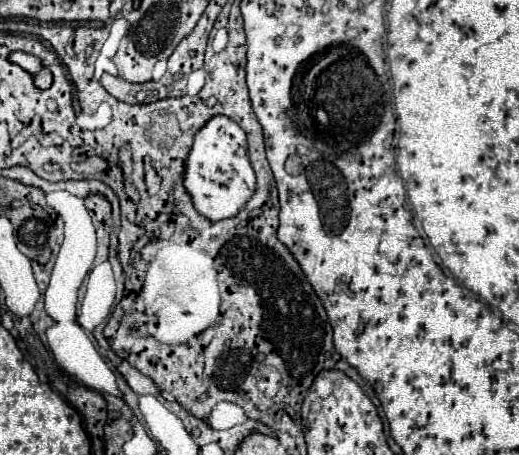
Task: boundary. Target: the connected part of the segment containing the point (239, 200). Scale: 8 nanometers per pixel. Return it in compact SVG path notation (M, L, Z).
M227 116L211 118L195 134L195 142L185 164L185 188L191 194L197 212L213 222L235 216L255 192L255 172L249 164L247 134Z

